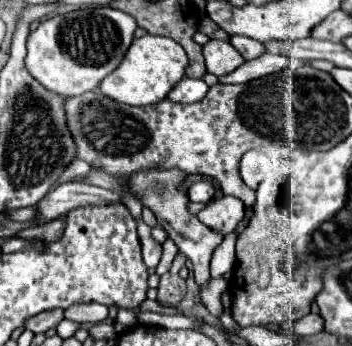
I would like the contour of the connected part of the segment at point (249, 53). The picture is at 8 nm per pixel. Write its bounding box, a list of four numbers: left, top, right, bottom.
[231,36,267,60]

